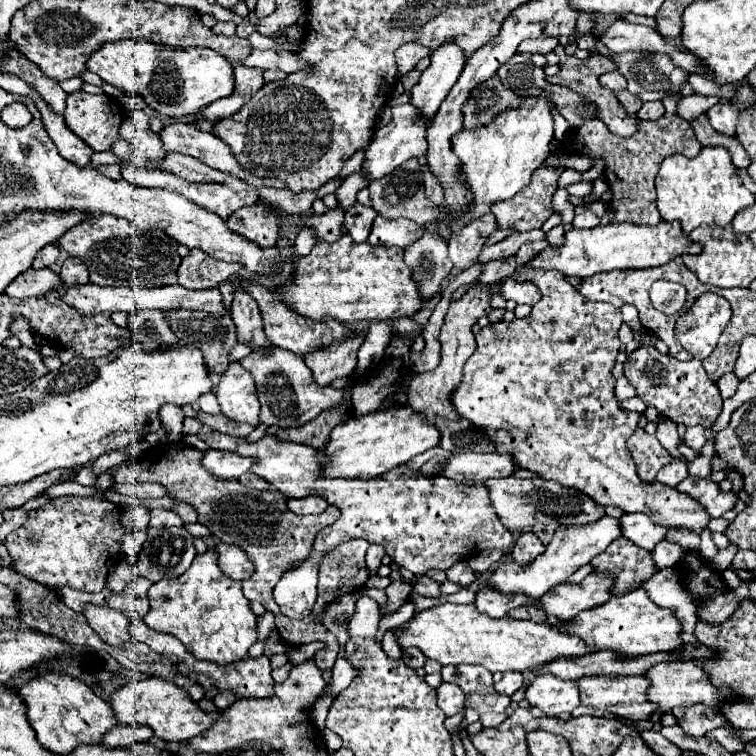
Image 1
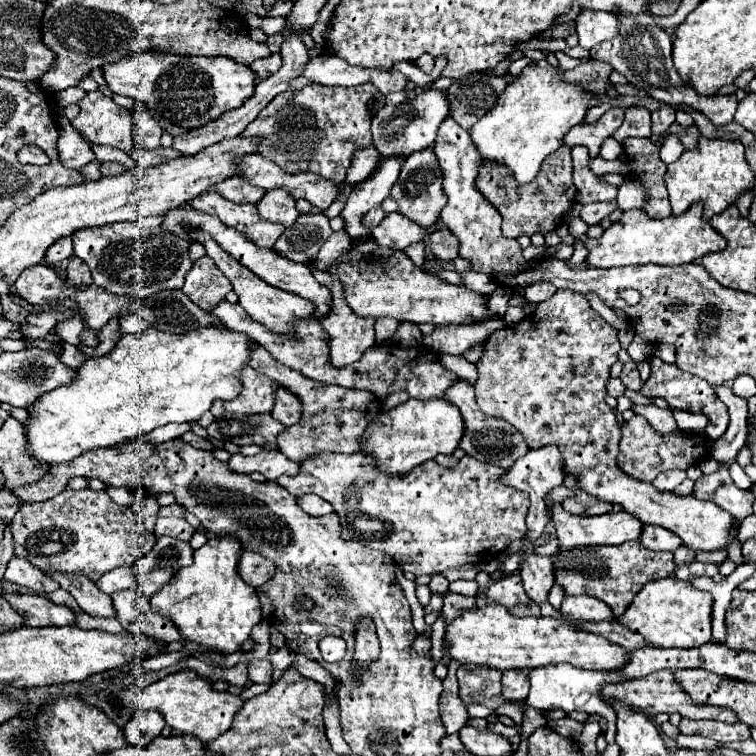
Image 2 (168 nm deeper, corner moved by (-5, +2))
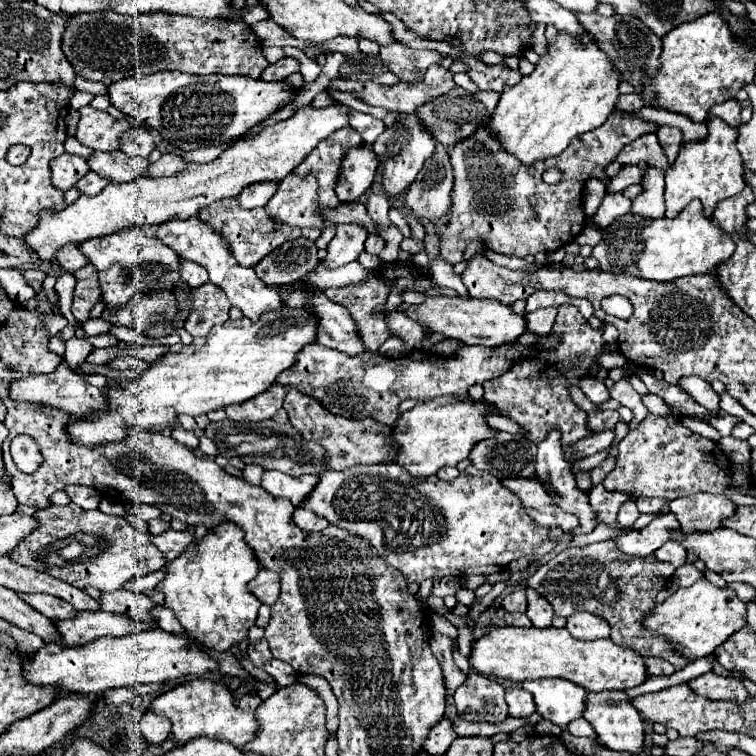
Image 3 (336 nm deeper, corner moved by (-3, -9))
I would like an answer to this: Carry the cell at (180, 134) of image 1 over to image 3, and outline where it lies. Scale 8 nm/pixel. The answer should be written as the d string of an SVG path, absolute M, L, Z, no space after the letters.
M362 202L340 204L340 208L336 208L336 212L322 210L322 216L324 216L328 226L334 226L334 224L360 224L362 228L366 228L368 234L378 234L378 224L368 216Z

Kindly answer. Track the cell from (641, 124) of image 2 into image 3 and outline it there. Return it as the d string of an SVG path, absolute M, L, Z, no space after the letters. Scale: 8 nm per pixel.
M654 134L640 136L640 140L634 140L632 144L624 146L616 160L620 166L628 166L628 164L636 166L640 162L644 162L652 168L662 168L662 170L666 170L670 166L664 156L664 150L658 144L658 138Z

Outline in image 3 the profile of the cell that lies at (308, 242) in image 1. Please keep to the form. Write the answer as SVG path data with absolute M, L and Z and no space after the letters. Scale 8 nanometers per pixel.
M390 262L390 264L382 264L382 266L376 266L374 270L368 272L368 276L358 282L358 284L352 284L352 286L344 286L344 288L326 288L324 294L336 302L336 304L344 304L346 310L352 314L352 318L356 320L356 328L366 344L366 348L370 352L378 352L378 348L392 336L388 324L386 324L386 316L384 316L384 304L390 296L392 290L396 290L398 294L404 294L408 290L414 290L414 292L420 292L424 294L428 288L434 288L436 282L430 278L430 274L426 274L424 270L420 270L414 262Z

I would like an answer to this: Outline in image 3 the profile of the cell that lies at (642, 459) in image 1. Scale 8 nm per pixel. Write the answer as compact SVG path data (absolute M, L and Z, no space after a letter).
M648 414L646 420L638 428L630 430L628 436L620 442L618 464L602 484L608 490L618 490L632 498L656 496L670 502L696 492L724 494L728 488L736 488L744 494L744 490L734 484L732 476L734 468L722 452L720 444L694 434L672 414Z

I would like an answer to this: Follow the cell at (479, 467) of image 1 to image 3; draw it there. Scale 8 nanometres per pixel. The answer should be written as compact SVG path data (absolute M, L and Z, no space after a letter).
M558 428L550 430L548 436L538 444L536 478L550 484L552 500L554 500L564 512L570 512L570 514L578 516L578 528L574 528L572 536L588 534L588 532L592 532L592 530L598 526L598 518L596 518L596 512L594 512L592 506L590 506L588 496L586 496L582 490L576 488L576 482L574 482L574 474L572 474L572 470L570 470L570 464L568 464L568 462L564 460L564 456L562 456L562 444L560 444L560 430L558 430Z

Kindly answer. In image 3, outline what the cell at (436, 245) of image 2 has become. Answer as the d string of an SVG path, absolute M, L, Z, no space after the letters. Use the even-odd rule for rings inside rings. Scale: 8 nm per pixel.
M614 110L600 128L570 140L568 148L560 156L550 156L526 166L502 148L486 124L480 124L472 136L456 142L450 150L450 162L454 168L454 204L448 214L450 222L440 238L442 258L450 264L462 262L468 240L478 238L486 240L488 250L518 258L562 248L584 230L586 214L582 190L586 180L598 178L608 184L610 178L604 170L616 160L620 150L632 140L656 130L658 126L654 122L646 122L636 114L622 114ZM548 168L562 172L560 182L546 184L542 180L542 174Z

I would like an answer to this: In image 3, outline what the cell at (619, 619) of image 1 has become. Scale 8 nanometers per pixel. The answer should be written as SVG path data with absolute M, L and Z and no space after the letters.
M706 578L694 582L688 588L678 588L664 604L658 604L652 614L644 618L644 628L668 636L668 640L678 644L678 652L696 660L710 656L722 642L726 642L734 632L746 626L746 604L738 600L736 592L728 586L718 588Z

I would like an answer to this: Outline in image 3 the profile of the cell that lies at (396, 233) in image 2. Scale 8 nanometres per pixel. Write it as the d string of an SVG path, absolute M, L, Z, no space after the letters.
M368 236L368 240L366 240L366 248L364 248L368 254L380 254L382 250L384 250L384 240L382 240L382 236Z

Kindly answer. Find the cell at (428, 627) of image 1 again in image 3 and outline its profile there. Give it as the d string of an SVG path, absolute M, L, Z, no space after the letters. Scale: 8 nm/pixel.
M494 628L486 632L470 654L470 664L482 674L492 674L504 680L524 682L538 678L564 678L582 686L588 692L628 690L640 686L648 678L644 658L626 646L614 644L610 638L576 640L566 628Z

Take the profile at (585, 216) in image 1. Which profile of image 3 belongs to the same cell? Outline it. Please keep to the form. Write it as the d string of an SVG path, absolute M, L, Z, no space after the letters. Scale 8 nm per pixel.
M614 192L614 194L606 194L604 202L600 204L598 212L594 218L590 218L592 222L600 224L602 228L606 228L608 224L612 224L616 218L624 216L632 206L632 200L626 198L622 192Z

